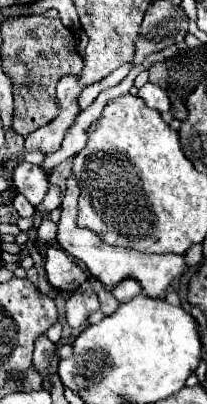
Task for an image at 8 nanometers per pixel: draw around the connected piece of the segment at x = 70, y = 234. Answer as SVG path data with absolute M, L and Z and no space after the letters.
M69 177L65 197L63 197L63 203L61 203L63 213L61 213L61 219L59 219L59 225L57 225L57 245L63 251L67 251L71 257L83 261L85 267L89 269L89 273L95 275L107 289L113 289L123 279L131 277L131 279L141 283L143 291L149 297L159 297L159 299L165 297L165 289L171 287L171 283L175 279L181 279L183 273L189 269L189 265L185 261L185 255L173 255L173 253L147 255L147 253L139 253L135 249L105 245L101 241L101 237L97 237L97 233L93 233L91 229L77 227L77 197L79 197L79 185L77 185L75 177Z

